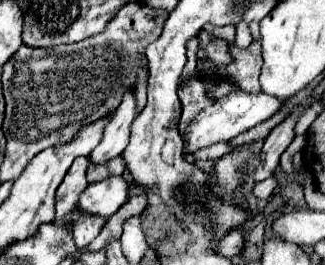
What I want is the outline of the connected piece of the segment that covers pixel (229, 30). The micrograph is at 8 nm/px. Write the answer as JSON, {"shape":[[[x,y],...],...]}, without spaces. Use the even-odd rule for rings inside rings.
{"shape":[[[206,24],[203,28],[210,34],[214,34],[216,38],[222,38],[222,40],[234,40],[234,25],[222,26],[222,28],[218,28],[218,26],[213,26],[211,24]]]}

